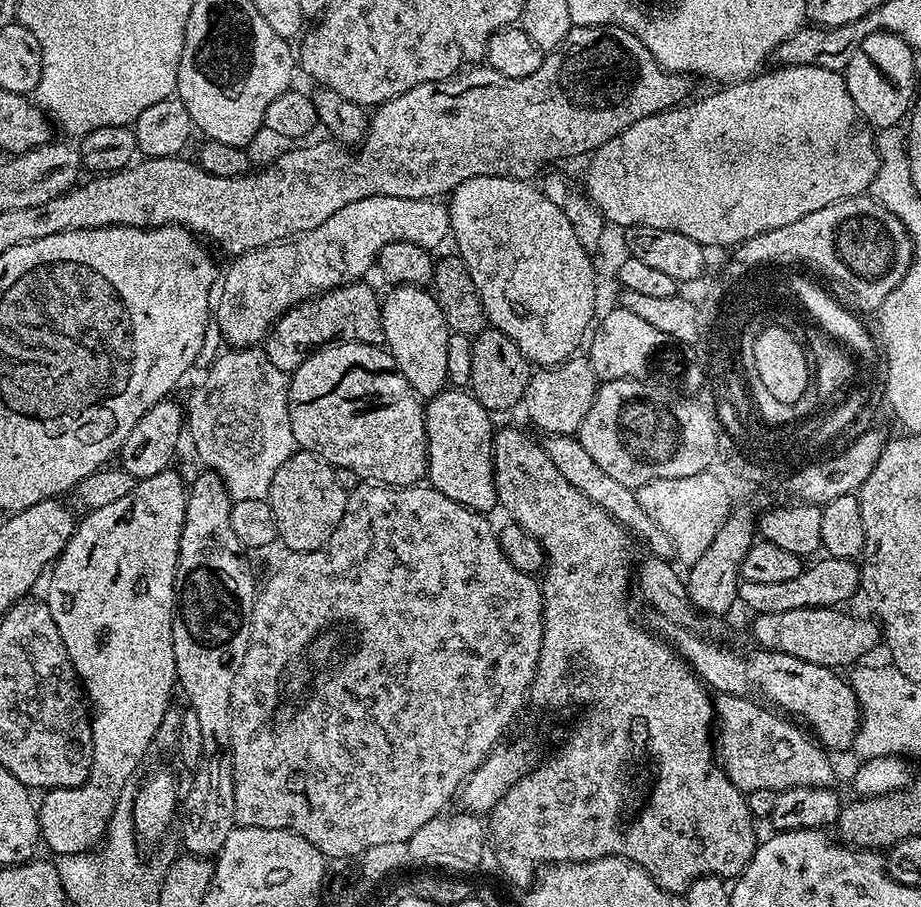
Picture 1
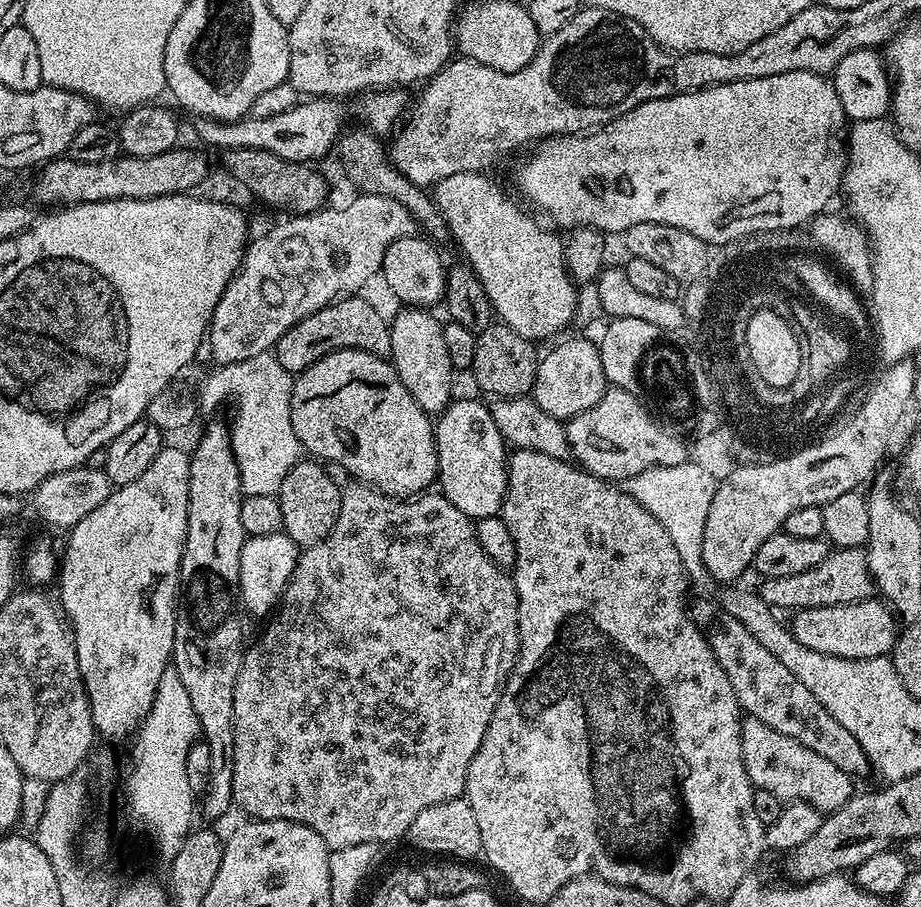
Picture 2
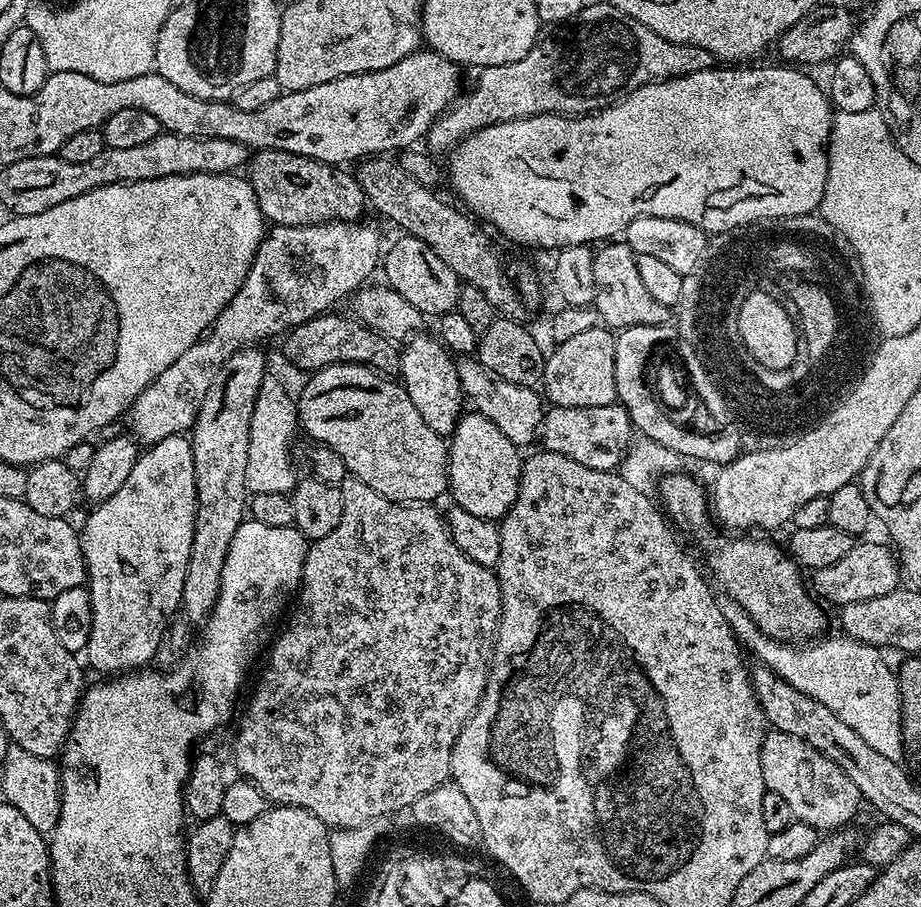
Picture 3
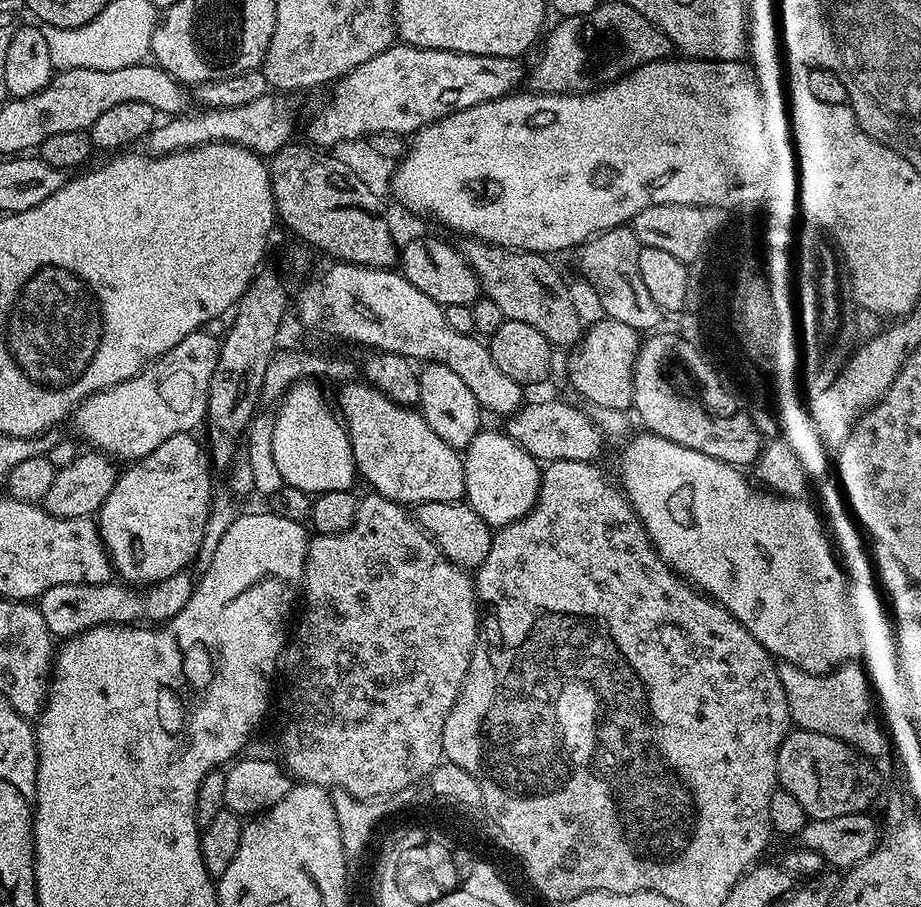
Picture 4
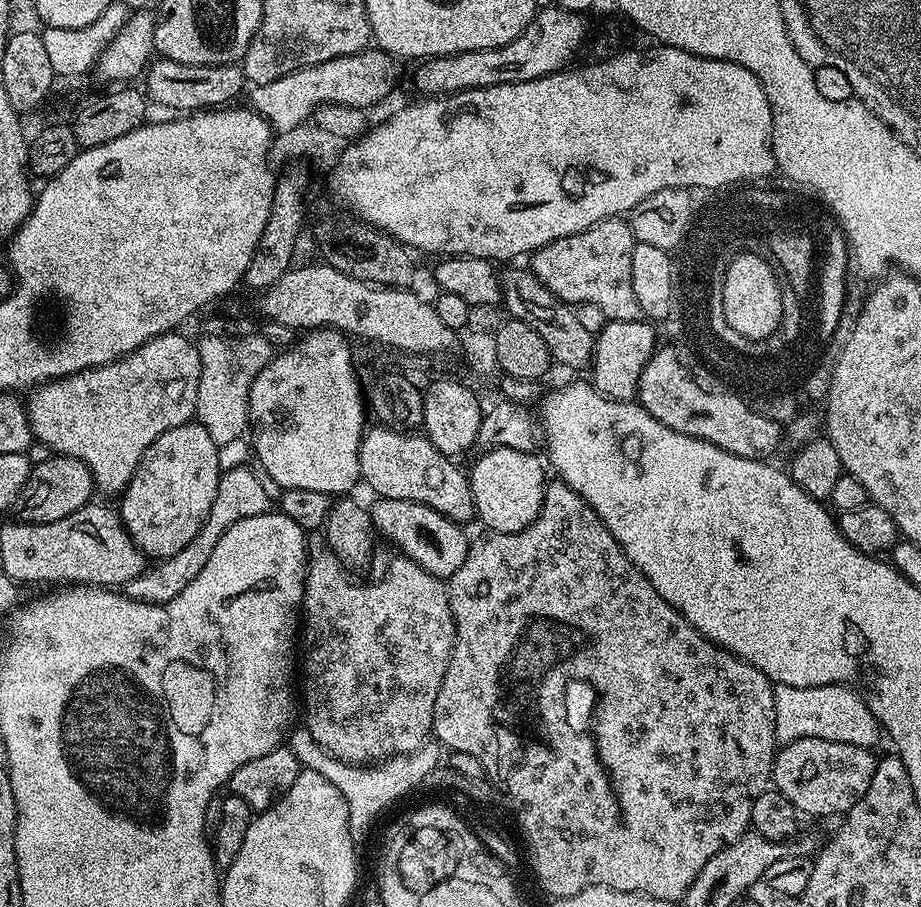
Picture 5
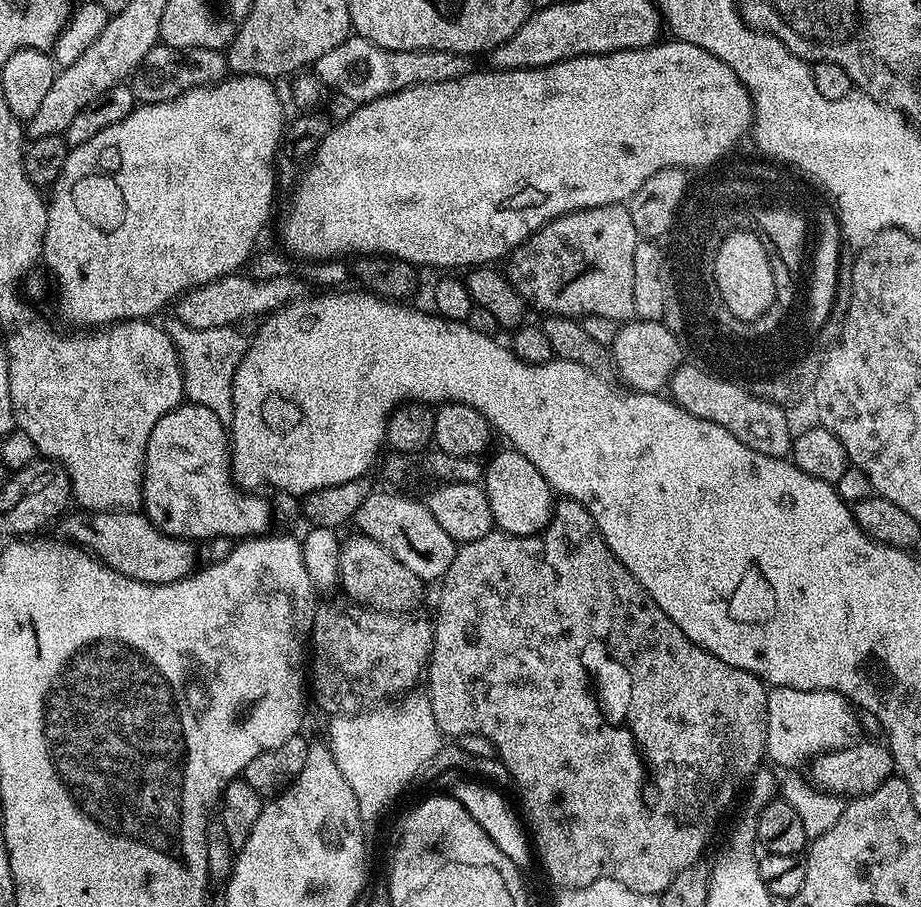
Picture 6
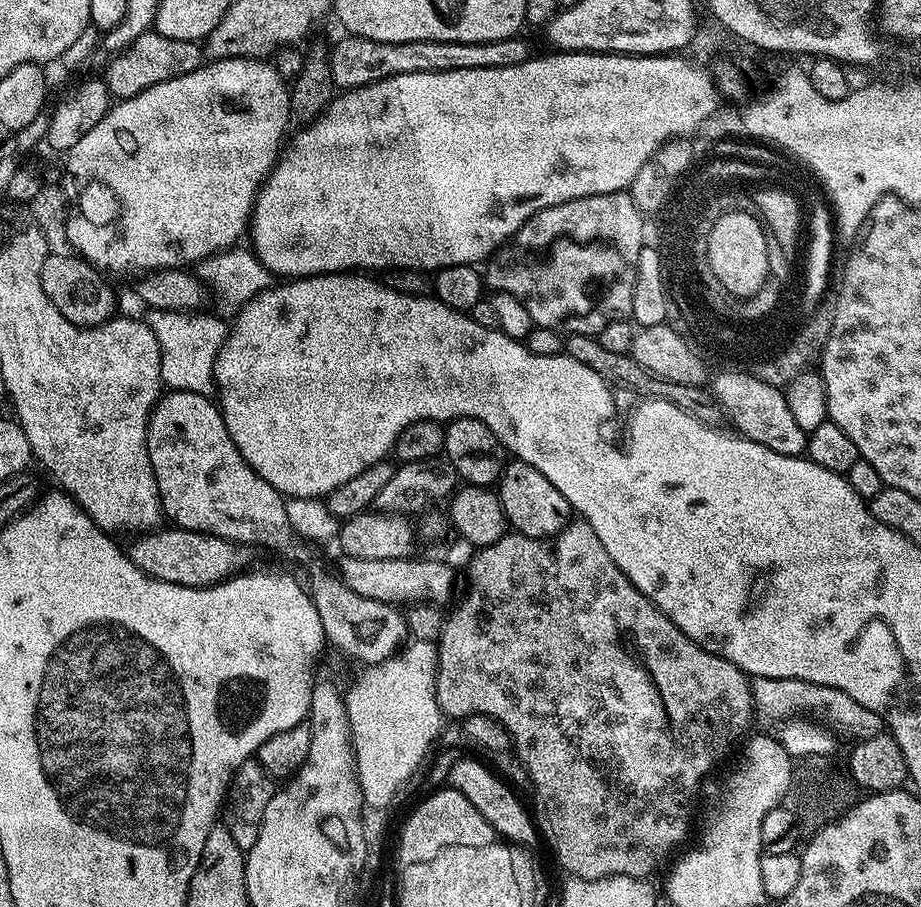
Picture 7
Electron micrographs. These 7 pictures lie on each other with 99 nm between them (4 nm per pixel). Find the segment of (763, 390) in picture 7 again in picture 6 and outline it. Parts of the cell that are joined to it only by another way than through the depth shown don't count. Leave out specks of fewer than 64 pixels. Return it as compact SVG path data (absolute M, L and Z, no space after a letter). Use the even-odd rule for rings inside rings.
M688 362L681 363L670 381L671 403L682 410L697 416L700 420L709 420L722 430L730 430L738 442L750 446L750 450L767 456L787 457L792 451L794 436L787 426L787 414L781 405L774 401L755 396L747 387L735 384L732 380L723 380L720 376L711 376Z

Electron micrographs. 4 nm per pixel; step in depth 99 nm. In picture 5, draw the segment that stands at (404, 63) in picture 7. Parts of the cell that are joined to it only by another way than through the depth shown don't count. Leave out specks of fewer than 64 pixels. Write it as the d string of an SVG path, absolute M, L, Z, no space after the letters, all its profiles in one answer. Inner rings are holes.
M369 46L362 52L330 58L330 62L294 70L274 82L257 84L251 89L250 104L277 133L286 132L305 123L321 104L372 110L375 104L382 103L395 90L400 80L400 67L402 64L397 57Z

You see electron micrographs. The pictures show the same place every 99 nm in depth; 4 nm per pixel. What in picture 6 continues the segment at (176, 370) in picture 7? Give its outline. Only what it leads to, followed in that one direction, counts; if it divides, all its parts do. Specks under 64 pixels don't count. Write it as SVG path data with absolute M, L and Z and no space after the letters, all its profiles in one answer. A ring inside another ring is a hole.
M172 318L166 324L168 337L180 355L180 365L184 375L184 394L191 403L206 406L219 420L232 419L232 387L234 374L246 354L249 341L239 331L239 327L215 328L214 330L194 330L181 320Z

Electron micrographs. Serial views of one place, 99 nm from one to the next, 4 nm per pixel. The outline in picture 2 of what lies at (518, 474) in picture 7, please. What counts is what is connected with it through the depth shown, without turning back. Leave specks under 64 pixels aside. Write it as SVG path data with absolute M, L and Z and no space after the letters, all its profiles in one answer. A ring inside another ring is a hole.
M453 399L439 413L434 424L438 454L438 488L451 504L473 521L501 515L508 485L509 449L498 426L494 426L492 409L480 400Z

